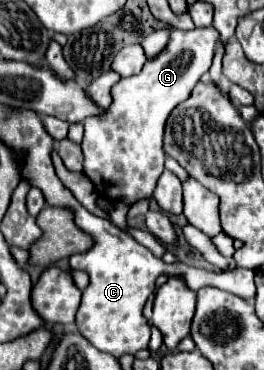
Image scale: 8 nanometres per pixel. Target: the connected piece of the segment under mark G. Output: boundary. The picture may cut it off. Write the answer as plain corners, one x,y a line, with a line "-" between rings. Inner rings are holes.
215,27
181,31
173,29
167,47
153,59
149,59
139,75
121,79
111,89
111,105
101,115
85,119
85,137
81,143
85,163
83,171
111,201
135,205
143,199
151,199
155,183
165,169
163,129
169,113
175,105
183,103
195,83
211,67
215,43
219,33

